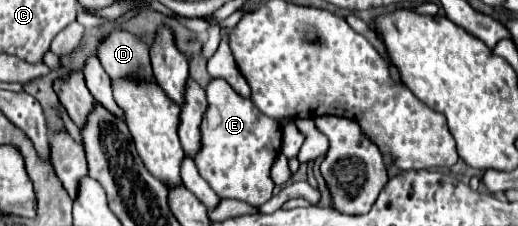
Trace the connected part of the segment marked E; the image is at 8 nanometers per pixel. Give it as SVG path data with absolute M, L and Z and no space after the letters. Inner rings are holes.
M212 78L206 86L208 108L200 126L200 150L194 158L200 176L210 182L220 198L234 198L250 206L270 200L274 182L270 168L280 154L282 130L274 118L266 118L252 100L242 98L226 80Z

